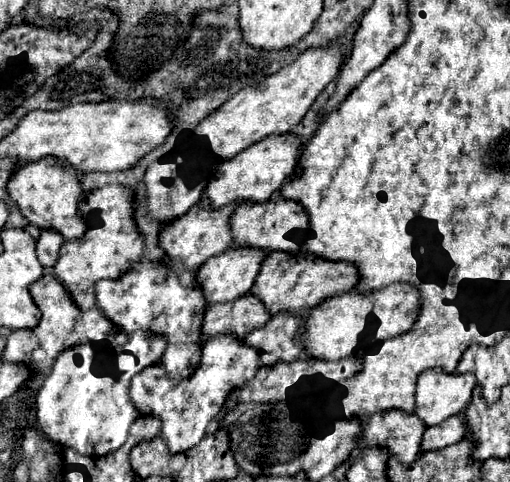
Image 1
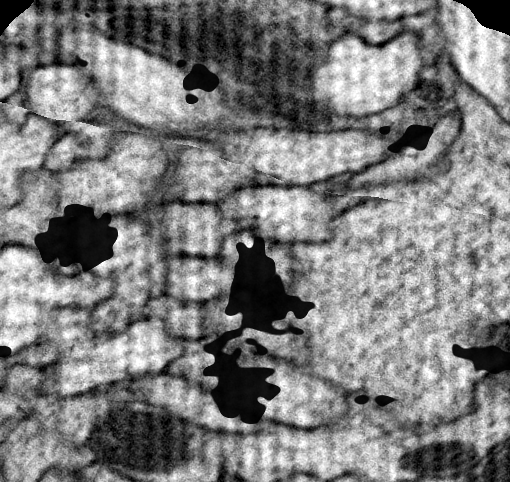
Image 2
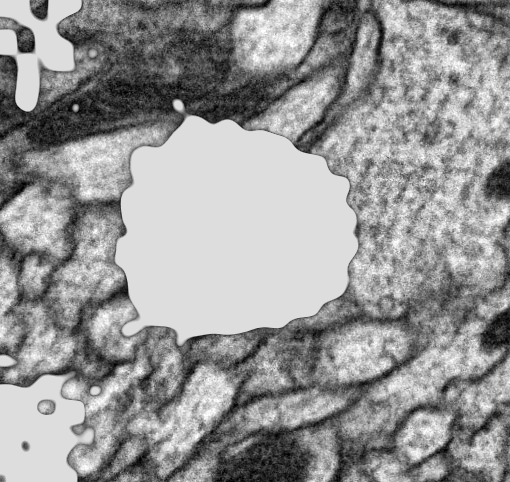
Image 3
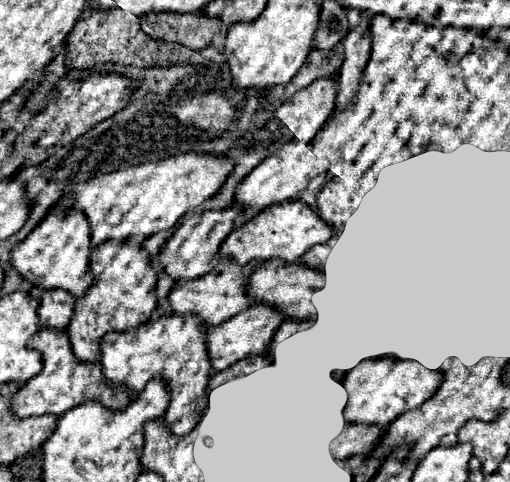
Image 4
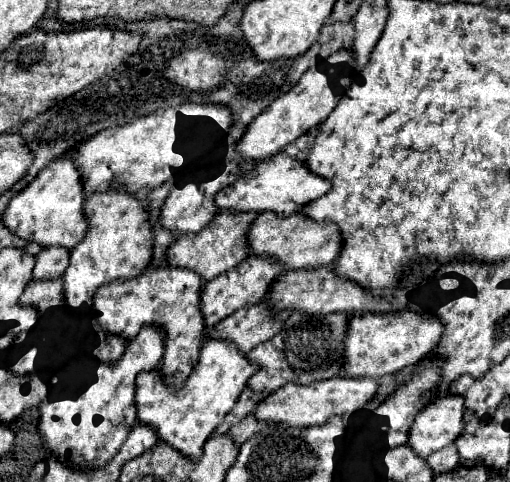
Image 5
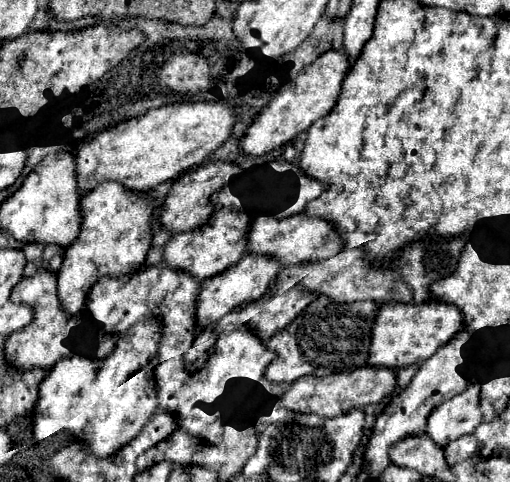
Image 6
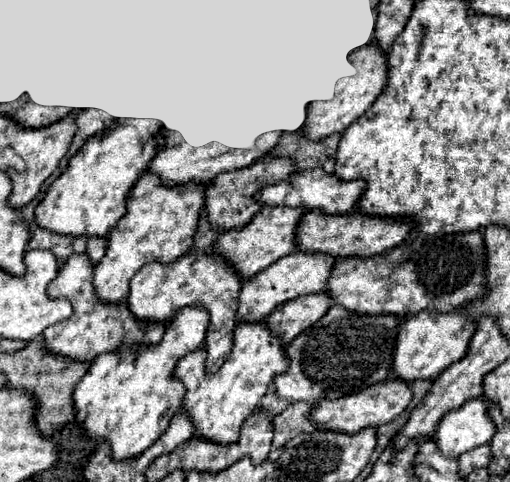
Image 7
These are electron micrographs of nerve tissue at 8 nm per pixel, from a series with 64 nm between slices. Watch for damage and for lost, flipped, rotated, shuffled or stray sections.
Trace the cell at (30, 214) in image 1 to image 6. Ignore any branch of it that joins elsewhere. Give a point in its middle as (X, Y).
(45, 211)

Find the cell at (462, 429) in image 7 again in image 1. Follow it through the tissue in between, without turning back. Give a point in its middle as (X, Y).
(439, 397)

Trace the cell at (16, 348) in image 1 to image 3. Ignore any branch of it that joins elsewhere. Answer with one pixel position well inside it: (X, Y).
(46, 352)

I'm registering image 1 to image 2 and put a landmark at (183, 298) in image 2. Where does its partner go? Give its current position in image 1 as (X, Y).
(234, 294)

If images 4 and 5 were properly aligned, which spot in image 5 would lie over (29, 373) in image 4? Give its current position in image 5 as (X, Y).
(17, 334)

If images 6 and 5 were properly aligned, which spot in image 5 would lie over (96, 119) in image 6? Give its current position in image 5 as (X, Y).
(109, 113)

